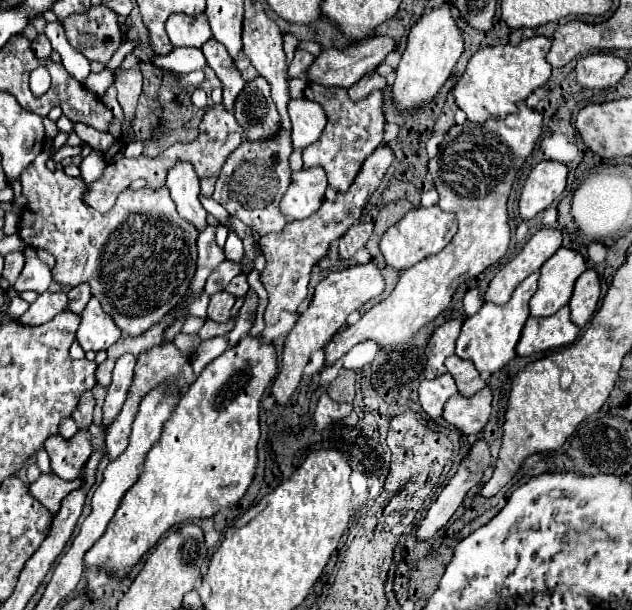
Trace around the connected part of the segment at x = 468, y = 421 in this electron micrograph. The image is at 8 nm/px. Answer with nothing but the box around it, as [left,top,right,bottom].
[444,388,492,436]

